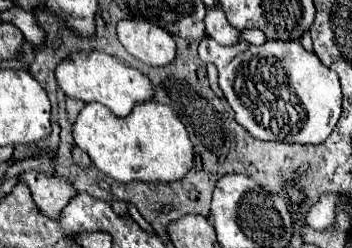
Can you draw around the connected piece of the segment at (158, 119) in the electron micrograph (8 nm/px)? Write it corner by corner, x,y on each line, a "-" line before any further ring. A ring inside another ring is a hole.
153,100
137,104
127,118
117,118
103,104
89,102
79,112
79,116
75,120
73,138
75,138
75,144
83,152
89,154
91,162
101,172
105,172
107,176
111,176
111,178
115,178
119,182
133,182
133,180
141,180
141,182
173,182
173,180
181,180
185,176
185,172
189,172
189,168
193,164
193,144
191,144
191,140
187,136
187,130
183,126
181,118
177,116
177,112
171,106
165,106
165,104
159,104
159,102
153,102

